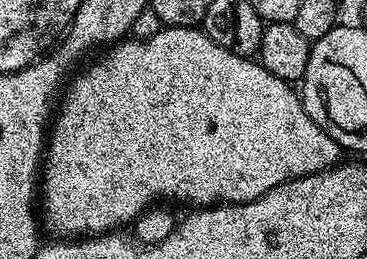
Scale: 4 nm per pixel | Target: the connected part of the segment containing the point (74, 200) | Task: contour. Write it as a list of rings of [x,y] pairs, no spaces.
[[[162,26],[157,29],[154,40],[123,39],[107,47],[95,64],[90,64],[78,77],[65,85],[64,95],[52,116],[48,128],[48,143],[44,149],[44,163],[40,173],[40,204],[46,207],[44,224],[62,238],[93,238],[113,233],[121,224],[130,224],[137,216],[141,217],[146,209],[153,208],[159,202],[179,200],[190,206],[217,206],[219,204],[247,204],[258,200],[268,190],[280,186],[289,180],[301,176],[311,176],[333,168],[343,159],[343,149],[338,147],[328,133],[317,124],[304,110],[299,93],[294,92],[287,81],[276,78],[257,59],[249,56],[237,56],[224,46],[212,42],[205,32],[197,27],[171,28]]]

